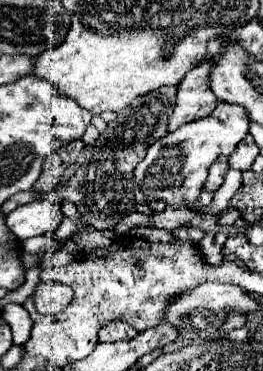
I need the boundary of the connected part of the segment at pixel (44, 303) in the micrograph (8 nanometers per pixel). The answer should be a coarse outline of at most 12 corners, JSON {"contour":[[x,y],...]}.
{"contour":[[60,282],[36,288],[38,312],[54,316],[72,300]]}

